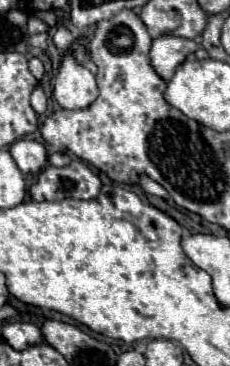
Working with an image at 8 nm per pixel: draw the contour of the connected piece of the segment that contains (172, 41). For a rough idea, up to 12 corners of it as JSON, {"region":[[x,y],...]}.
{"region":[[178,36],[156,38],[150,50],[154,70],[168,82],[174,70],[198,50]]}

